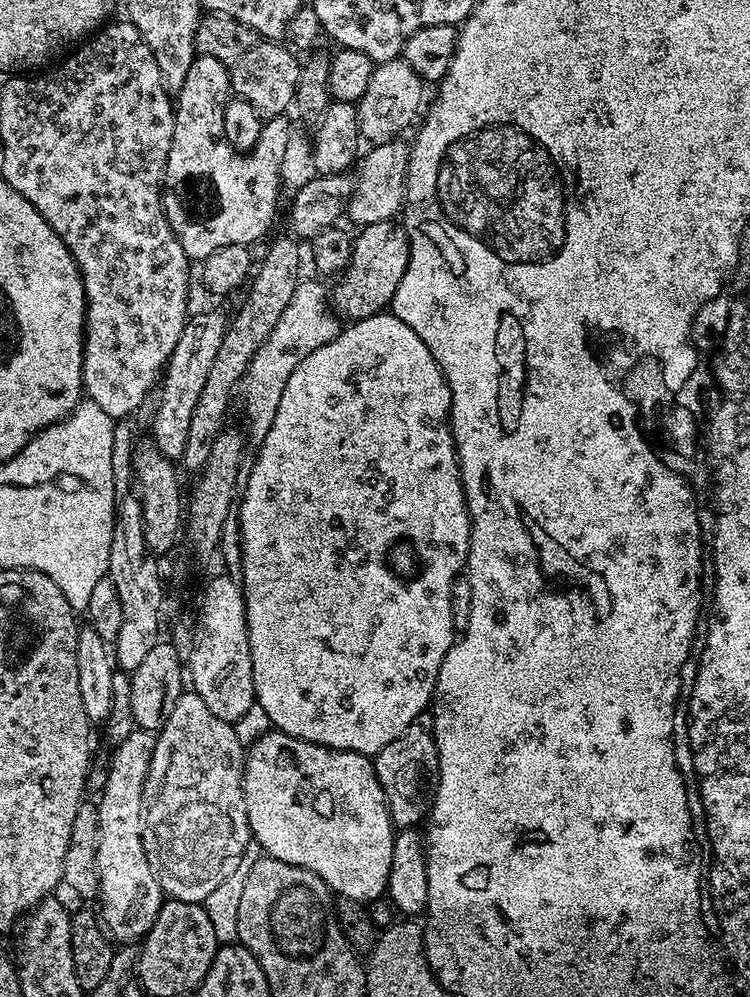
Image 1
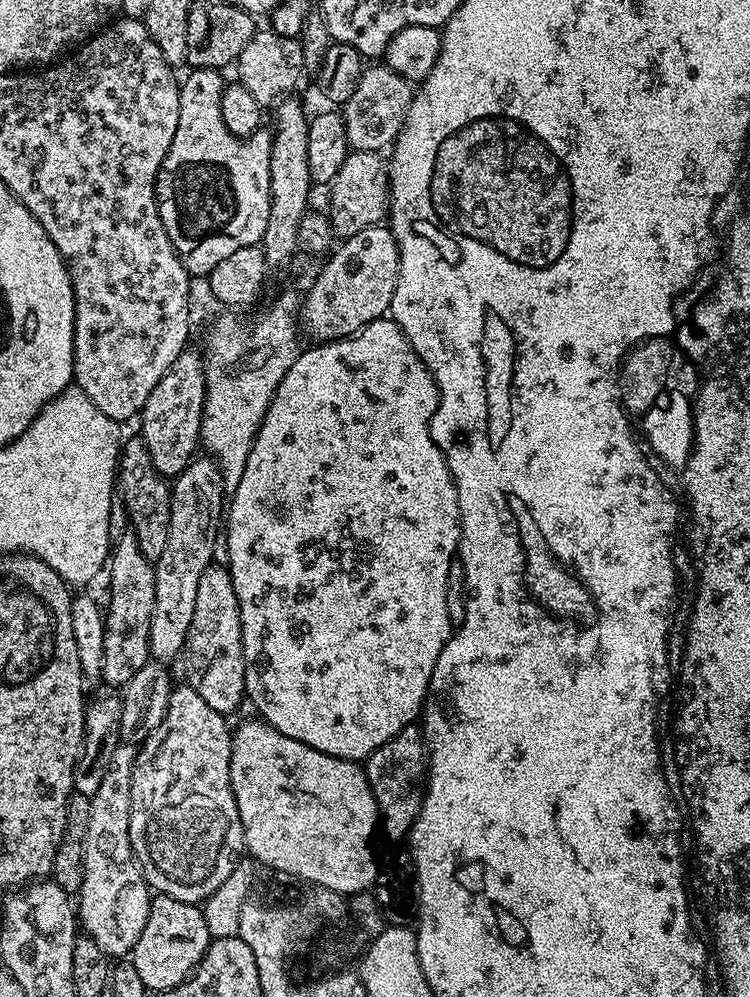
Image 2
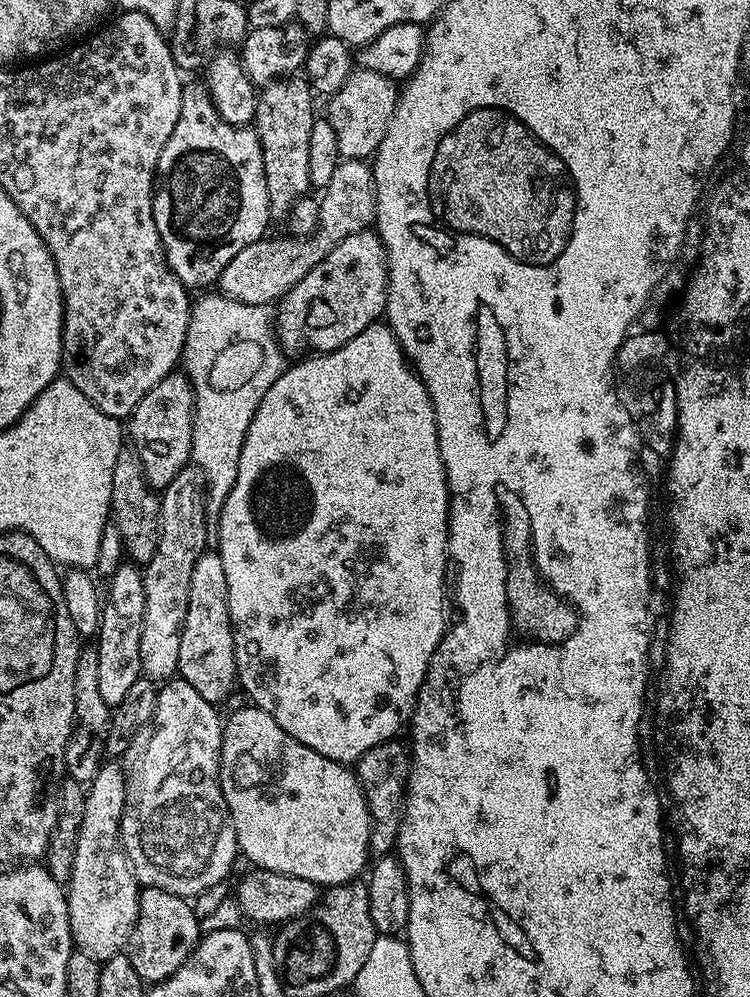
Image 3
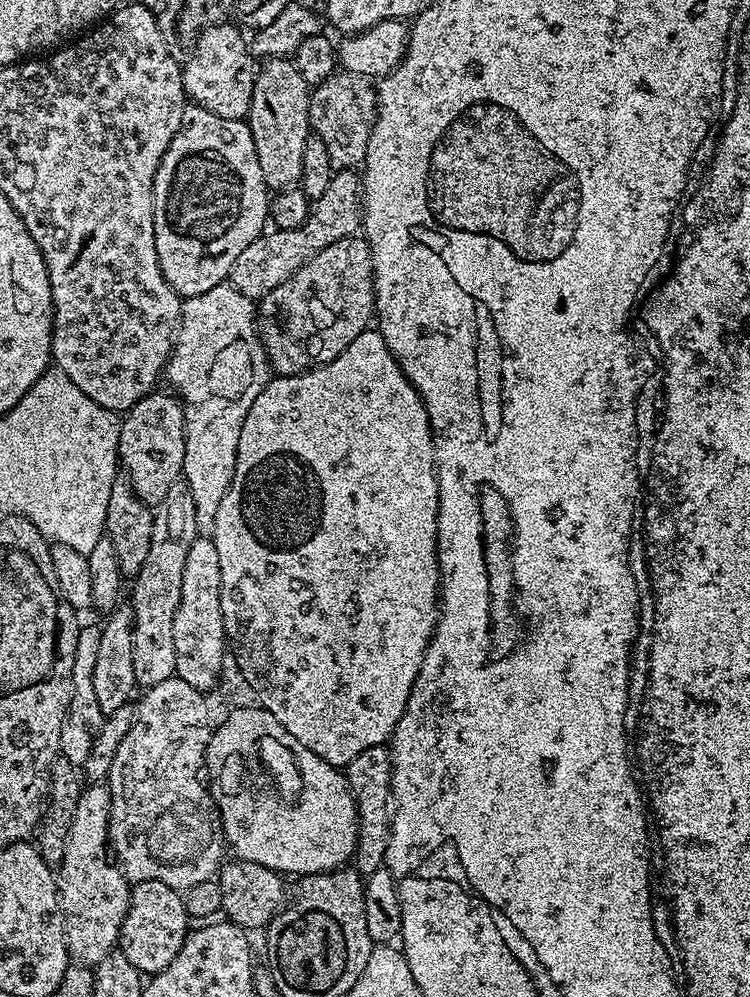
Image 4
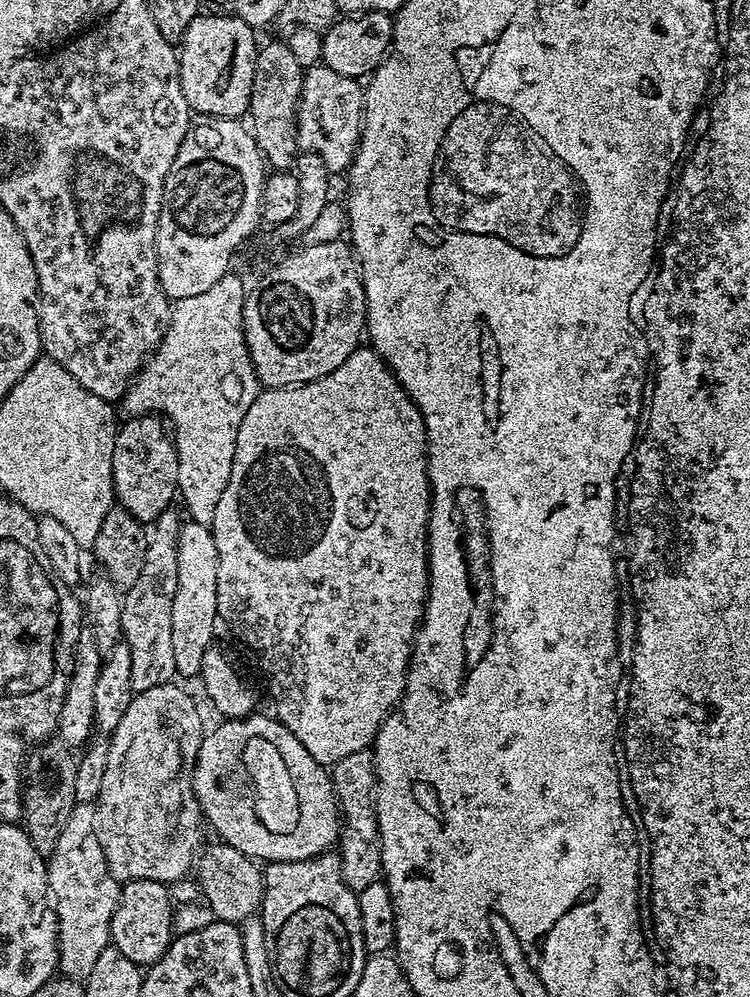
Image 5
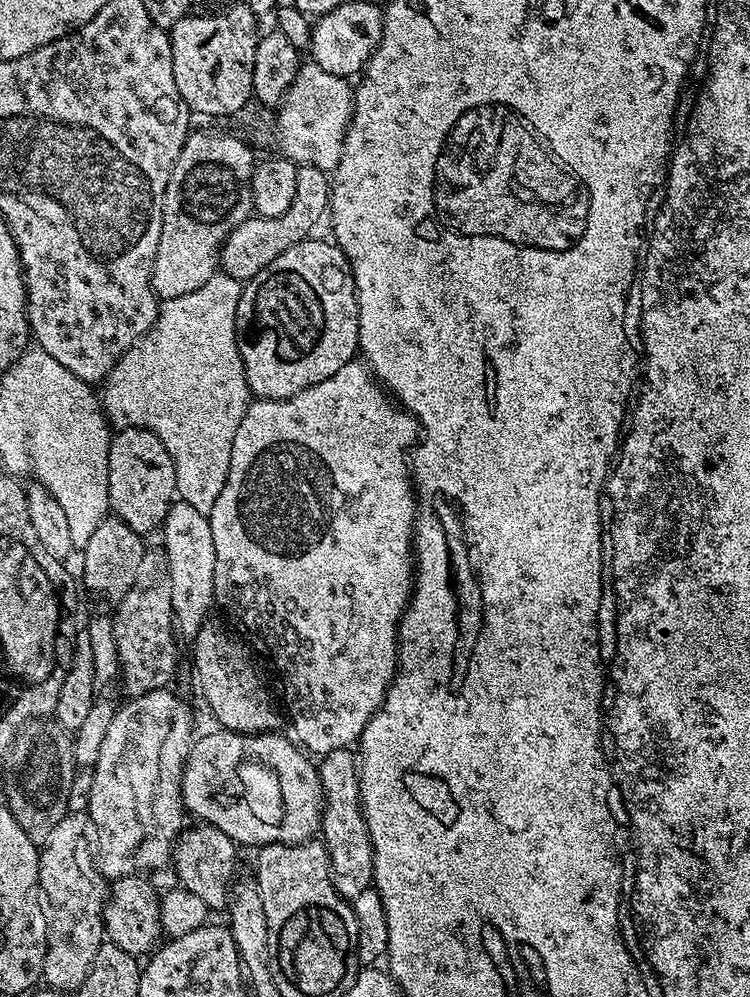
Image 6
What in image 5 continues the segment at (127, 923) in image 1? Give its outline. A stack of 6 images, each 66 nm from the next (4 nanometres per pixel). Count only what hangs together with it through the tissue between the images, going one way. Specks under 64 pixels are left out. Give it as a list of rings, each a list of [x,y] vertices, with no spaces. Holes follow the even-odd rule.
[[[75,803],[51,856],[47,857],[48,891],[56,914],[56,954],[61,977],[80,978],[98,962],[98,954],[110,947],[112,919],[120,901],[121,881],[108,873],[100,845],[96,804]]]

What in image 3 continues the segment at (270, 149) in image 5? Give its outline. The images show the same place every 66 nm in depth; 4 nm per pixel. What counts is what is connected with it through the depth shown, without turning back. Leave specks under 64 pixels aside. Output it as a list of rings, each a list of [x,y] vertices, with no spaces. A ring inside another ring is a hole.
[[[285,78],[263,85],[256,101],[254,127],[262,146],[268,210],[273,221],[283,221],[300,197],[310,192],[310,126],[314,119],[312,98],[314,92],[307,79]]]

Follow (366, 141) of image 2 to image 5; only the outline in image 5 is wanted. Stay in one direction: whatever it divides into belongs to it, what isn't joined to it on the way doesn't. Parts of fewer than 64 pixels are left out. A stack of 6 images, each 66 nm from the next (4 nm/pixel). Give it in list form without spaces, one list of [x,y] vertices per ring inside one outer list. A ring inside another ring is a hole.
[[[323,62],[309,67],[304,74],[304,95],[300,97],[300,106],[296,110],[296,142],[303,151],[318,154],[324,160],[329,173],[347,173],[356,157],[356,147],[360,145],[360,128],[364,125],[364,88],[354,76],[338,74],[330,70]]]

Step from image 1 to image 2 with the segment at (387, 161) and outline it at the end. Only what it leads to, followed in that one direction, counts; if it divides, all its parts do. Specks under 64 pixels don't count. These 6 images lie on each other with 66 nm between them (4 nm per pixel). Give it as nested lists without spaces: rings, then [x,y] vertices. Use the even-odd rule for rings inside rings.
[[[351,151],[338,174],[332,180],[330,191],[330,210],[328,217],[333,233],[340,238],[347,238],[364,230],[366,226],[379,224],[387,215],[390,203],[388,190],[388,171],[382,156],[375,152]]]

